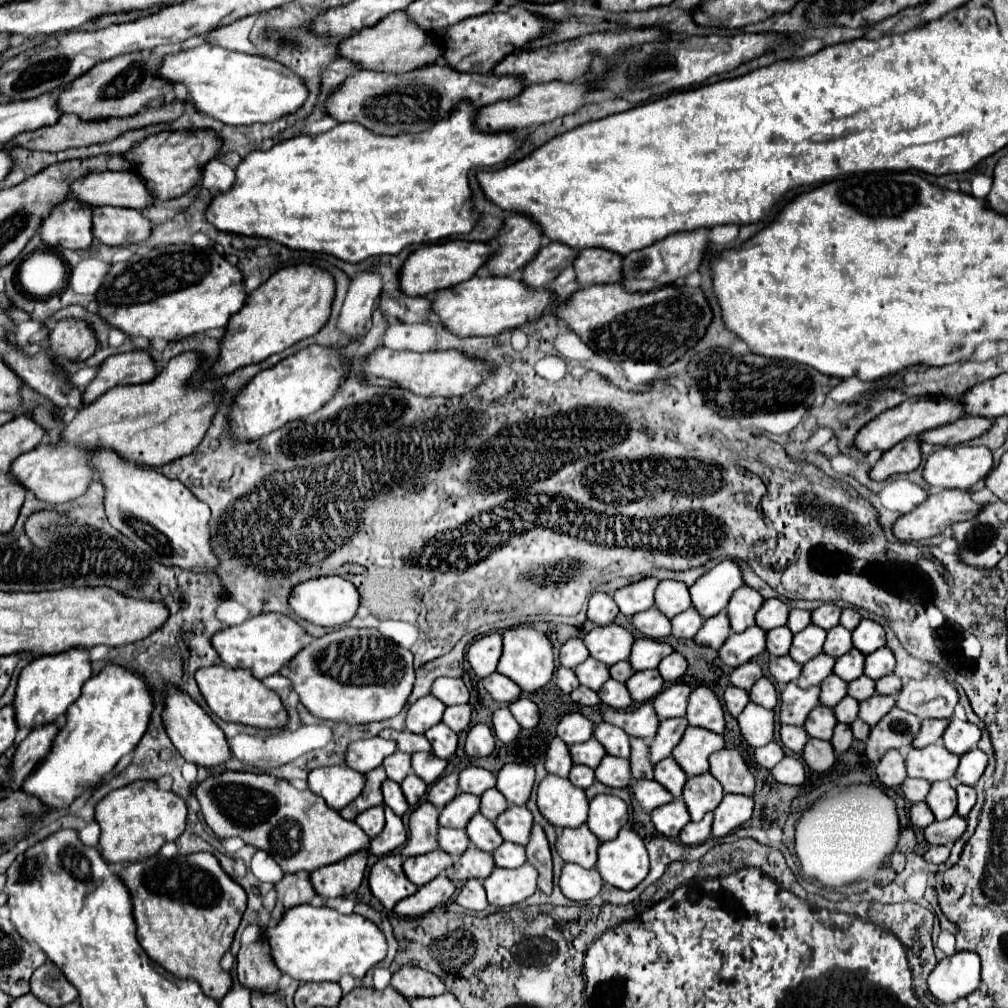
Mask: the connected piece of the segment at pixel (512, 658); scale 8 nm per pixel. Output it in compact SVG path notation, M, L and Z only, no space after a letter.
M516 626L504 630L504 652L498 662L498 672L514 680L524 692L534 692L546 686L554 674L554 650L552 642L546 634L530 628L530 626Z

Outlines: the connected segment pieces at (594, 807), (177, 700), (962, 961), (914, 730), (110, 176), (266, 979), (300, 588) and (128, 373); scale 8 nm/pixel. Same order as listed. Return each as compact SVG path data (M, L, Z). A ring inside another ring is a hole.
M598 794L590 800L588 826L600 838L600 842L614 840L626 822L628 806L622 798L612 794Z
M170 688L166 692L166 710L162 712L162 720L166 724L166 732L172 744L176 746L176 750L186 762L192 762L196 766L204 766L210 770L232 758L230 744L224 732L220 730L220 726L188 694L180 692L178 688Z
M968 950L942 958L928 976L928 990L940 1002L968 996L980 984L980 956Z
M892 708L870 732L870 738L866 742L866 756L872 764L878 764L878 760L888 752L890 748L904 748L910 746L914 736L918 734L922 720L918 716L904 712L900 708Z
M134 172L88 174L72 184L72 192L80 202L90 206L110 204L144 210L156 200L146 184L142 184L142 178Z
M260 928L260 936L252 944L242 944L238 952L238 980L250 990L278 992L280 972L274 968L274 960L270 960L270 944L266 944L266 934Z
M322 576L314 580L306 580L304 584L298 584L290 594L290 608L304 620L326 626L326 628L338 628L348 624L358 608L360 608L360 592L354 584L340 576Z
M130 350L106 358L98 376L84 390L84 404L94 402L110 388L120 384L142 384L158 376L158 368L148 350Z

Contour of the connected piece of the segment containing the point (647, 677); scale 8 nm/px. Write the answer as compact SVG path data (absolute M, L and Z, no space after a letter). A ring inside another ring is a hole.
M646 670L646 672L634 672L630 676L630 680L626 682L626 686L628 686L634 702L648 702L656 694L662 692L664 680L658 670Z

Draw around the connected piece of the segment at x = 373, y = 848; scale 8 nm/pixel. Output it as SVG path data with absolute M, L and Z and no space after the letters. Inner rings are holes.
M384 808L384 810L386 810L386 828L370 844L370 852L376 856L390 854L402 848L406 842L406 828L402 824L402 818L390 812L390 808Z

